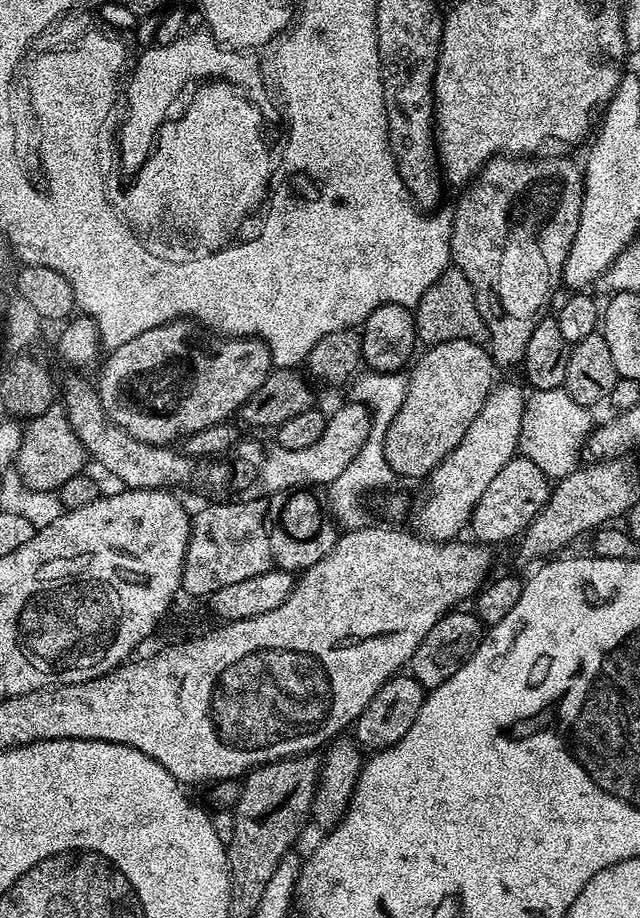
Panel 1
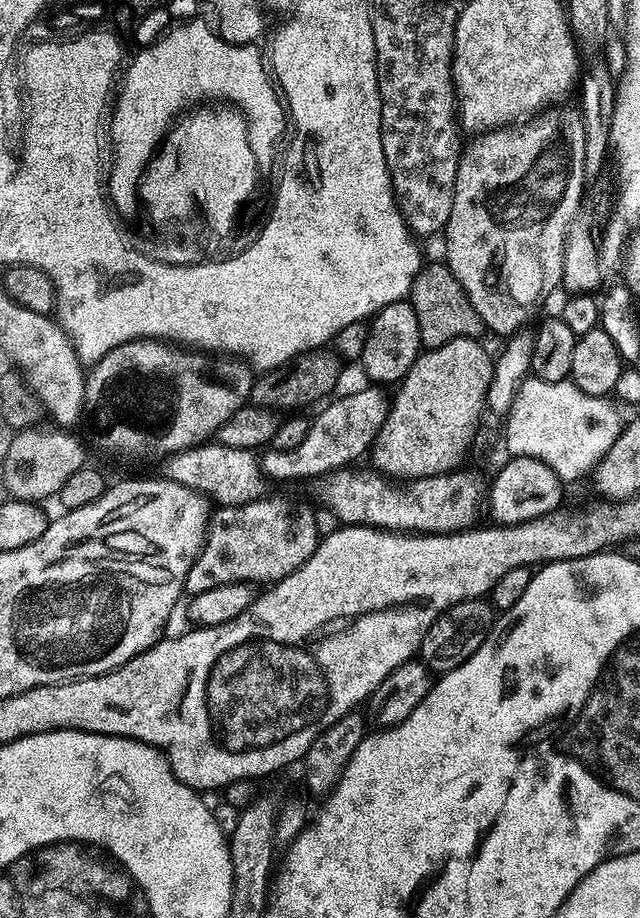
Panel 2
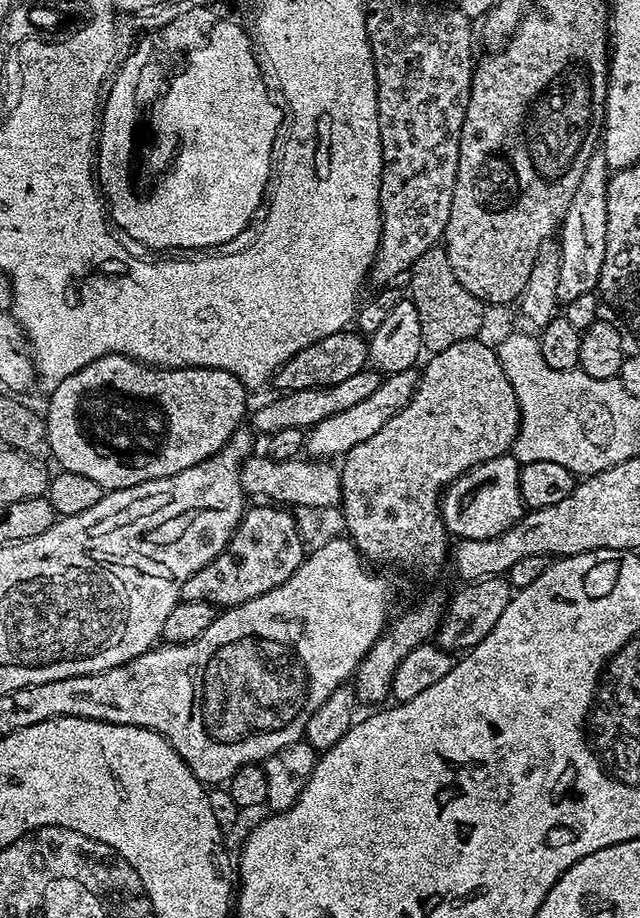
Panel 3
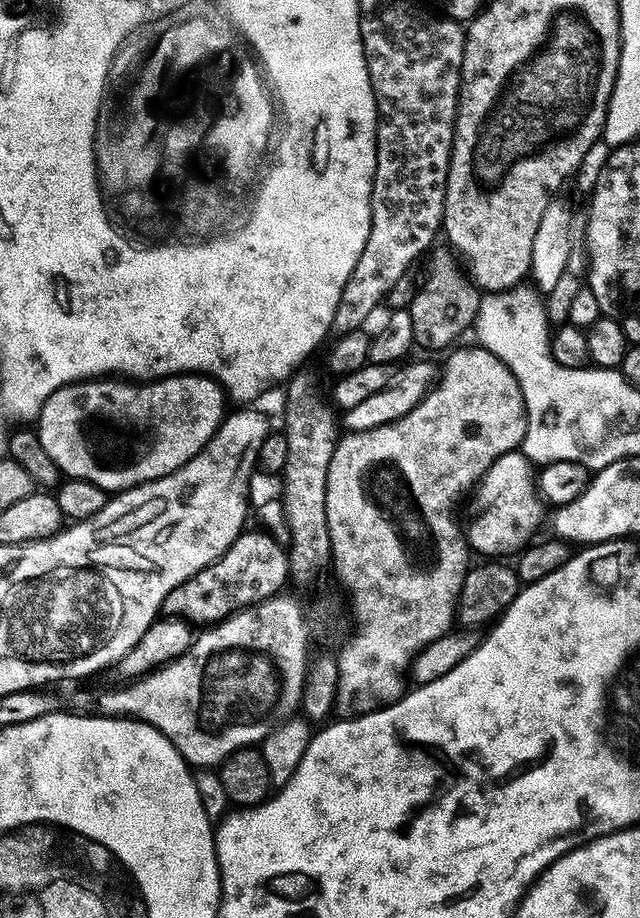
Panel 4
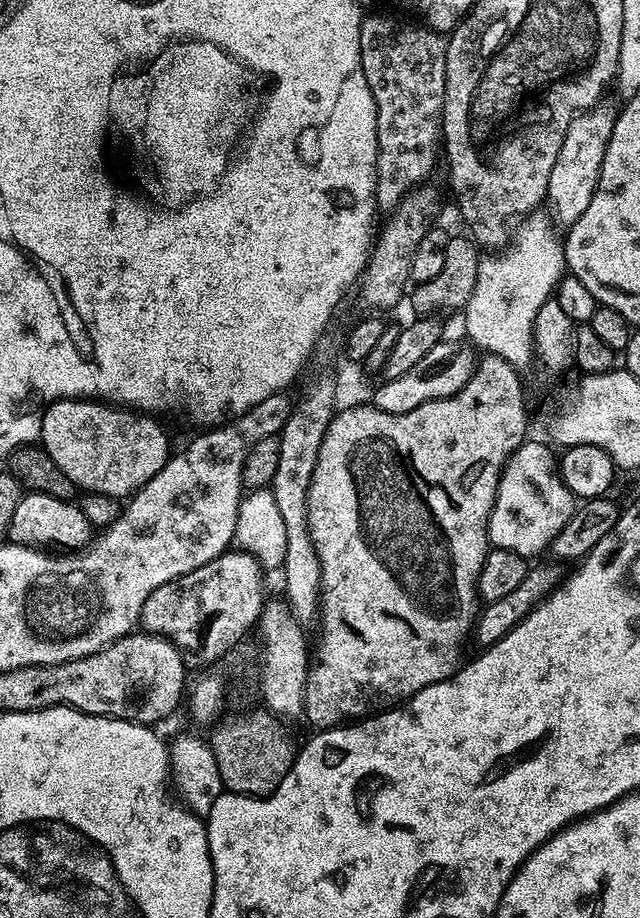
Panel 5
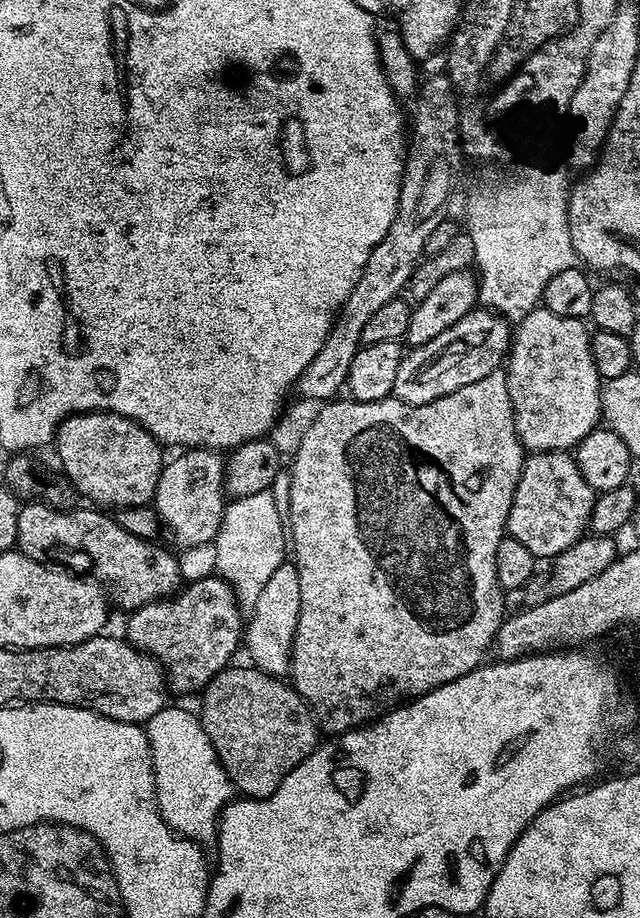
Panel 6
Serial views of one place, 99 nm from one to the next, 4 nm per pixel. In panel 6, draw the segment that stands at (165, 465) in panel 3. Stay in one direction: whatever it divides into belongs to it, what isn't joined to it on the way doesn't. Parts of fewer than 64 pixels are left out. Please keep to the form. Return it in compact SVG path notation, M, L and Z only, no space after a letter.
M77 412L56 429L55 444L63 475L84 500L88 499L85 501L96 506L109 504L112 510L155 501L158 478L166 463L165 449L138 422L113 412Z

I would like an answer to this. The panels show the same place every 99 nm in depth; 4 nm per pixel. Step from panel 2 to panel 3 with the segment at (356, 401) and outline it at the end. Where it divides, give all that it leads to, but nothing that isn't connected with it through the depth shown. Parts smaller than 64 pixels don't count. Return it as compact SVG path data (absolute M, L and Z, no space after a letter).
M410 367L402 370L401 372L393 371L391 375L392 376L385 375L380 381L378 390L374 390L374 394L368 395L363 402L357 402L355 406L350 406L350 410L342 410L342 414L334 414L330 418L326 418L322 422L318 422L314 427L307 429L307 455L312 458L343 457L344 453L350 451L354 446L358 446L358 442L366 442L366 438L370 438L378 430L382 430L382 426L386 426L386 422L390 422L390 418L394 418L394 414L398 414L402 411L402 409L408 405L410 398L414 394L418 372L415 367Z

